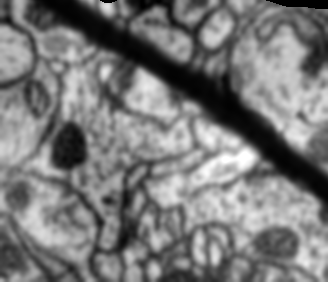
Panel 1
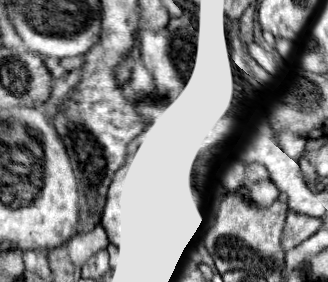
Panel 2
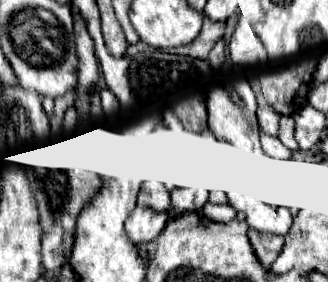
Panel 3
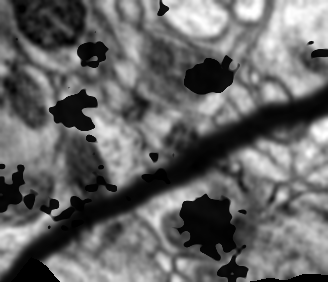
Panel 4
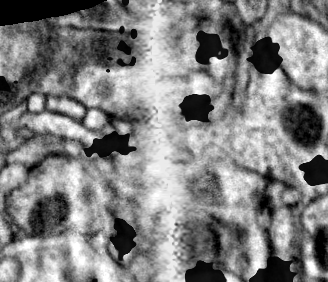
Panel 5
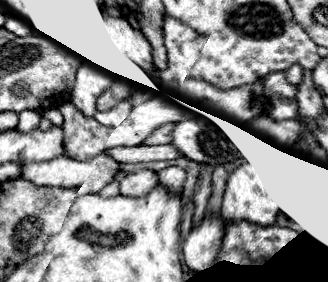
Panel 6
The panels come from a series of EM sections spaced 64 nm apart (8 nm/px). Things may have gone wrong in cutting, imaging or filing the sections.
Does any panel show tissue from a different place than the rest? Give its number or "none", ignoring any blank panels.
none

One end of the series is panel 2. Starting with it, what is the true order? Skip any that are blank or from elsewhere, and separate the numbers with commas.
2, 3, 4, 6, 5, 1

